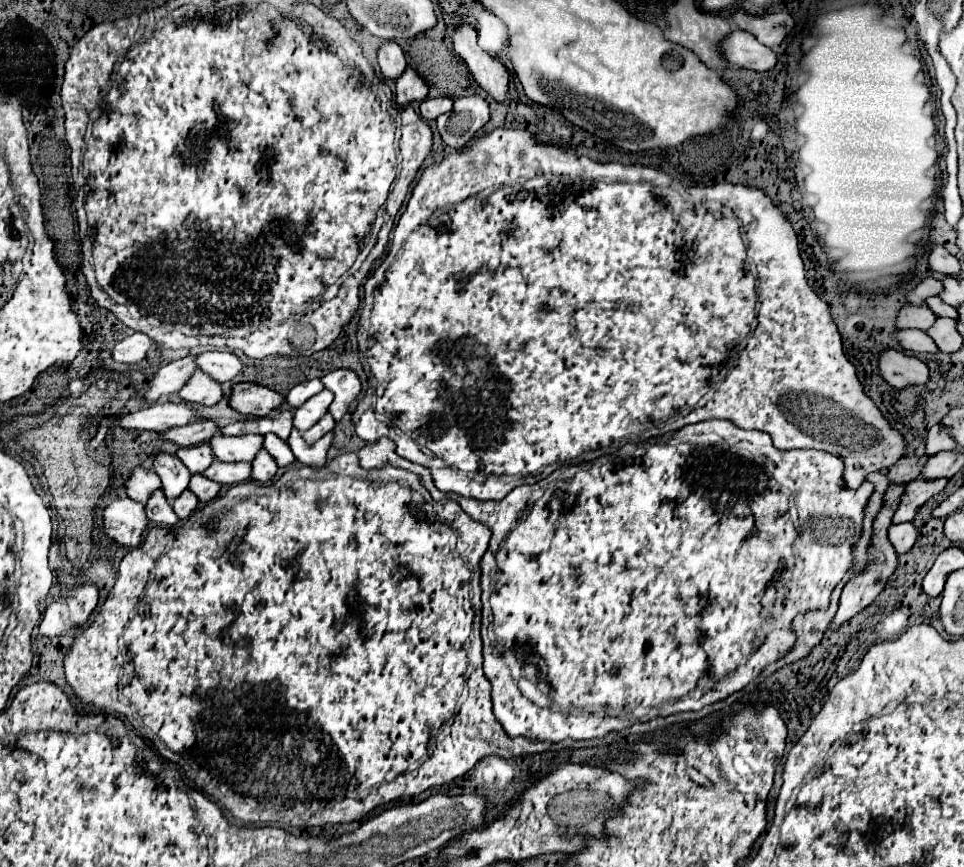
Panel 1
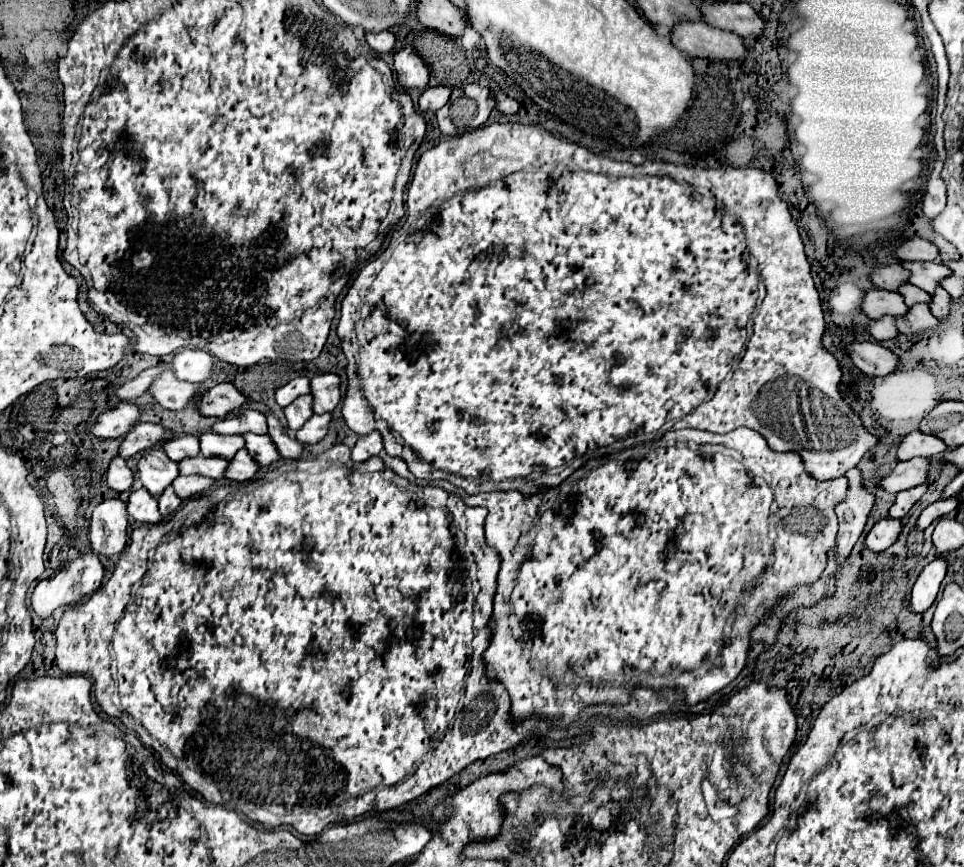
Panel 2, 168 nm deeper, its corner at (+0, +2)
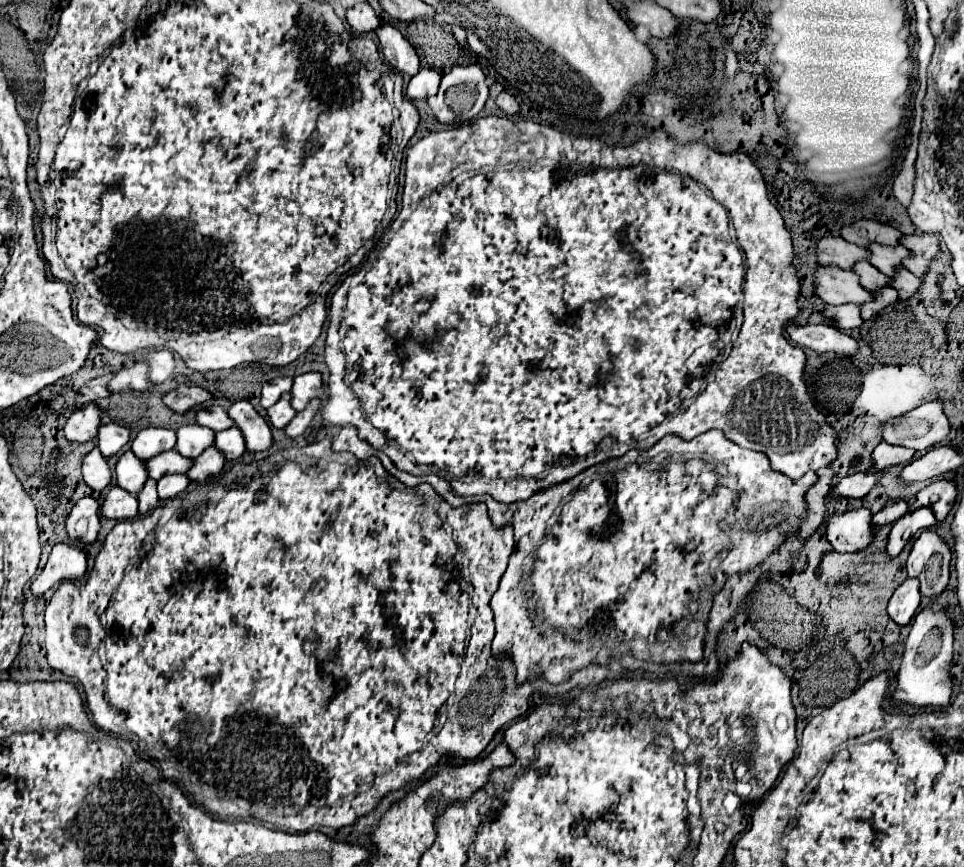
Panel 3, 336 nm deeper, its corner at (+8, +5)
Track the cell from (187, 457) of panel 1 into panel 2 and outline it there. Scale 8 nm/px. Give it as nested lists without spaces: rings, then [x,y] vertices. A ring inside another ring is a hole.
[[[175,435],[163,443],[163,451],[171,461],[199,455],[199,439],[195,435]]]

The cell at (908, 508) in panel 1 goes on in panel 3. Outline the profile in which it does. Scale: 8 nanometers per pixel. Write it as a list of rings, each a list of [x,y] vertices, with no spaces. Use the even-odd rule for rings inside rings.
[[[897,500],[897,502],[893,502],[891,506],[887,504],[881,512],[877,512],[877,514],[873,516],[873,524],[875,524],[875,526],[891,524],[891,522],[899,520],[907,510],[909,510],[909,506],[907,506],[907,502],[905,502],[905,500]]]

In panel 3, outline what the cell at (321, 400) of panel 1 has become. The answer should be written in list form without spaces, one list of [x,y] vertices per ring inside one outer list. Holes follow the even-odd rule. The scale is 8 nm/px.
[[[281,396],[281,400],[277,404],[267,408],[267,418],[273,428],[285,428],[293,420],[295,414],[297,414],[297,410],[291,408],[291,396]]]

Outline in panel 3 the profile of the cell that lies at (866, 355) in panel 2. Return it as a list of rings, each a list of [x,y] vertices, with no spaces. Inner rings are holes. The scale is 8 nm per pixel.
[[[789,324],[787,326],[789,338],[799,344],[799,346],[807,346],[819,354],[823,352],[835,352],[835,354],[845,354],[845,356],[853,356],[859,352],[859,342],[843,332],[839,332],[837,328],[831,326],[823,326],[823,324],[807,324],[807,326],[797,326],[797,324]]]

